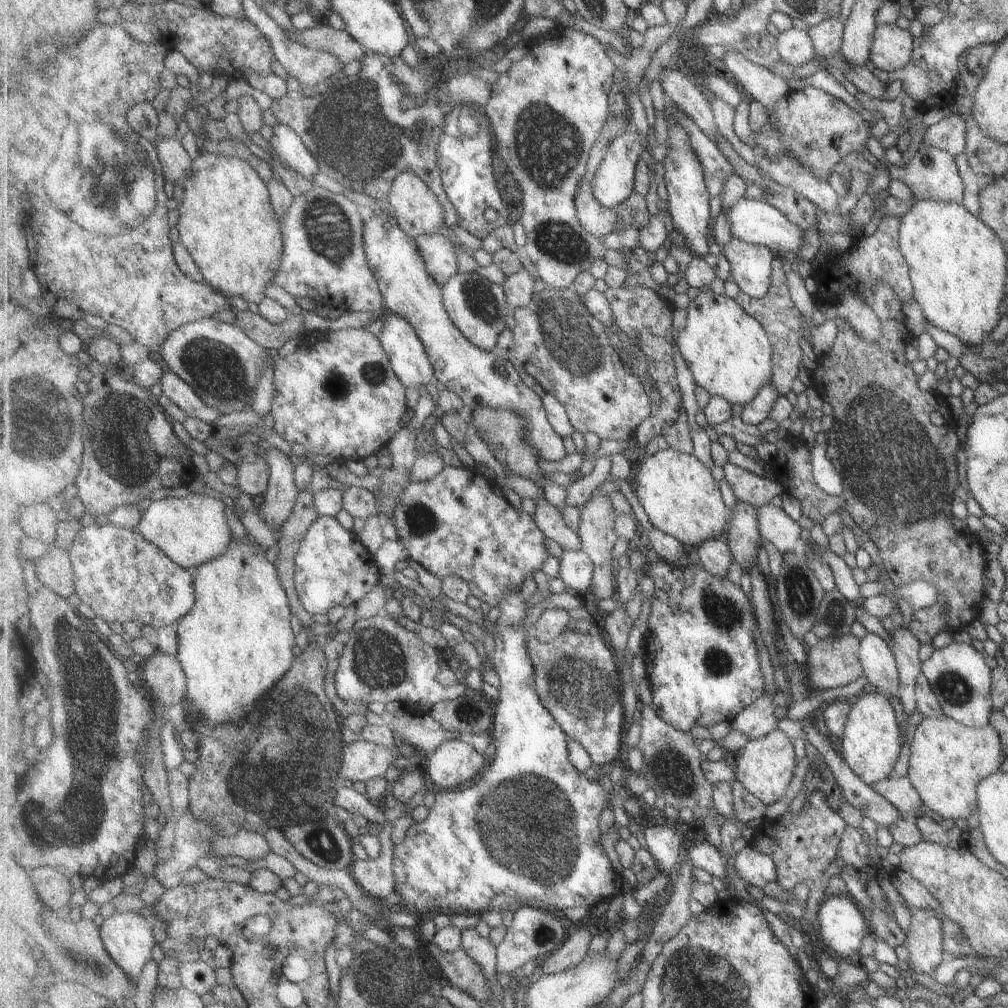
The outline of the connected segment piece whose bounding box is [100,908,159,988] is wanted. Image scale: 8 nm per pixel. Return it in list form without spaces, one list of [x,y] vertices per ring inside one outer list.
[[[137,908],[127,913],[114,910],[114,913],[103,921],[100,930],[106,949],[115,962],[130,976],[130,981],[133,983],[133,988],[135,988],[137,986],[137,976],[153,960],[155,944],[159,946],[155,934],[153,934],[152,918],[143,918],[137,912]]]

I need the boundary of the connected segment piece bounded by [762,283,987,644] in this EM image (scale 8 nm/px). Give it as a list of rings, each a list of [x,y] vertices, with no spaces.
[[[879,283],[874,287],[865,288],[865,290],[861,288],[859,292],[861,292],[861,294],[863,294],[863,298],[867,300],[867,304],[871,305],[871,308],[874,308],[876,313],[880,316],[884,332],[883,338],[878,343],[870,343],[869,341],[863,340],[859,338],[859,336],[854,332],[854,328],[851,327],[843,317],[839,317],[835,320],[837,324],[837,335],[834,340],[834,344],[827,354],[818,359],[818,364],[822,366],[825,371],[823,378],[821,378],[822,387],[824,388],[821,390],[824,394],[822,399],[832,406],[834,412],[833,426],[827,432],[827,458],[833,462],[835,468],[840,469],[844,478],[844,485],[847,488],[847,495],[839,496],[827,494],[817,484],[812,473],[812,449],[809,450],[803,440],[789,435],[781,436],[777,431],[768,432],[762,437],[762,440],[767,441],[768,443],[776,443],[778,451],[775,458],[769,462],[769,468],[772,471],[775,480],[782,484],[783,490],[800,501],[801,509],[806,517],[820,524],[825,520],[825,518],[827,518],[827,516],[829,516],[829,514],[833,514],[833,512],[839,512],[839,510],[847,511],[863,530],[870,532],[871,539],[878,548],[882,564],[895,586],[900,587],[902,584],[915,580],[916,578],[933,585],[936,592],[934,603],[928,607],[916,609],[914,611],[913,622],[911,622],[908,627],[920,644],[930,644],[932,638],[939,631],[951,634],[953,630],[959,630],[959,628],[961,628],[961,624],[965,624],[965,621],[970,622],[975,619],[979,601],[985,596],[983,590],[983,576],[985,574],[983,571],[987,560],[984,558],[983,546],[979,543],[976,535],[969,531],[957,532],[952,528],[951,524],[949,524],[949,506],[951,506],[951,496],[953,496],[953,490],[955,490],[955,486],[957,486],[957,478],[955,478],[955,446],[958,445],[959,441],[957,440],[957,434],[955,431],[958,424],[956,423],[956,418],[950,413],[948,404],[945,404],[945,400],[943,400],[941,396],[937,398],[937,396],[935,396],[935,391],[921,392],[921,390],[917,388],[917,376],[913,376],[911,366],[905,362],[905,356],[903,356],[903,348],[905,348],[905,344],[903,344],[903,342],[909,342],[911,336],[904,325],[904,304],[898,297],[895,289],[892,289],[889,285],[882,285]]]

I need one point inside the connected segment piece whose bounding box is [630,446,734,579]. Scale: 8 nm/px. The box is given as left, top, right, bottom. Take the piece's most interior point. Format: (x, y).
(678, 492)

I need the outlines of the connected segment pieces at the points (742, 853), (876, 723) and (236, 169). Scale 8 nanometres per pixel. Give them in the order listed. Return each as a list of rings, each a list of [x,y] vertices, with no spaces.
[[[747,844],[738,853],[733,854],[734,866],[738,876],[747,884],[759,886],[776,880],[778,866],[768,854],[759,852],[751,844]]]
[[[879,690],[859,693],[852,700],[844,698],[833,702],[820,709],[818,717],[822,716],[827,733],[841,739],[841,754],[861,780],[872,785],[893,776],[893,768],[903,750],[903,728],[900,714],[895,713],[893,704],[883,693]]]
[[[200,148],[199,156],[193,160],[191,170],[192,172],[181,185],[183,187],[183,196],[181,203],[177,206],[179,220],[176,224],[176,227],[180,234],[180,241],[187,247],[187,250],[189,250],[191,256],[199,265],[202,275],[205,277],[205,281],[212,287],[219,289],[221,292],[223,292],[223,294],[229,297],[239,296],[247,302],[249,301],[259,304],[265,298],[265,288],[267,288],[267,284],[273,284],[274,282],[274,276],[280,267],[284,253],[284,234],[282,231],[281,222],[278,219],[278,214],[274,209],[274,203],[271,202],[270,190],[267,186],[267,183],[261,180],[261,176],[255,172],[255,168],[253,168],[253,166],[251,166],[248,161],[237,157],[218,156],[217,154],[209,153],[202,148]]]

